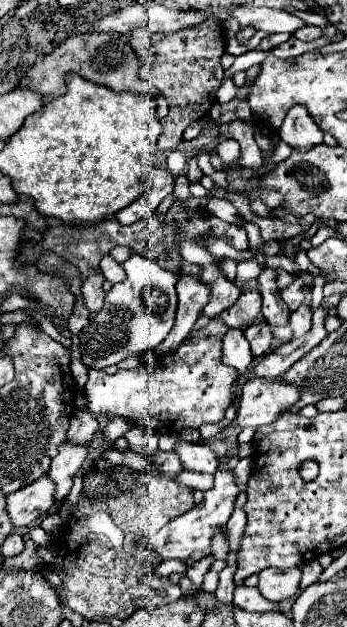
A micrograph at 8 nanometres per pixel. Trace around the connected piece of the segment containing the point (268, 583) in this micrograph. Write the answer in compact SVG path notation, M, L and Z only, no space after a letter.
M268 567L264 571L260 571L258 575L258 589L260 593L268 599L268 601L284 601L288 597L292 597L300 585L300 575L302 571L298 567L294 569L276 569L276 567Z

